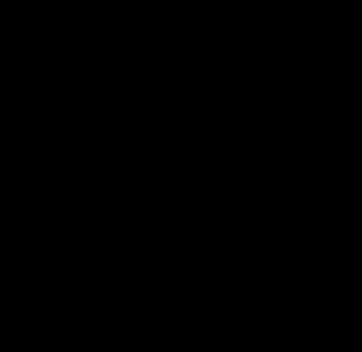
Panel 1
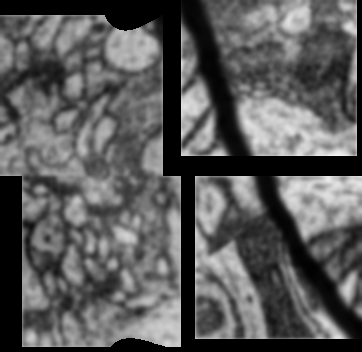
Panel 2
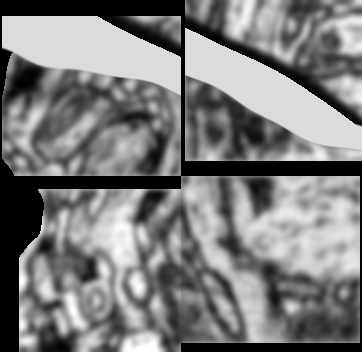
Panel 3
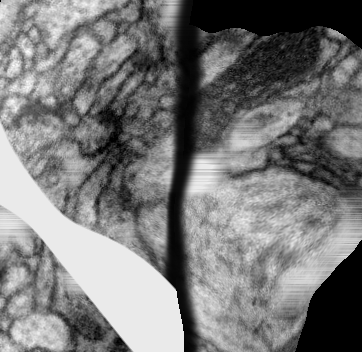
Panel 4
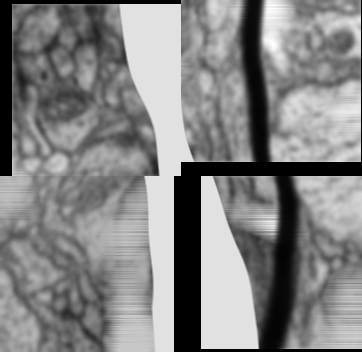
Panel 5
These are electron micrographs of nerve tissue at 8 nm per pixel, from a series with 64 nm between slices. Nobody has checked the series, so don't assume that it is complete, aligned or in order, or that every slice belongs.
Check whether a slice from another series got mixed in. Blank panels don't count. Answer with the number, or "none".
none

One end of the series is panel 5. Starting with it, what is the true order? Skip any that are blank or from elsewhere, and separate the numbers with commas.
5, 3, 2, 4

